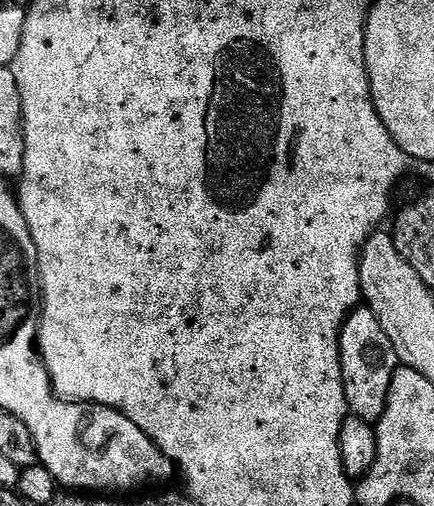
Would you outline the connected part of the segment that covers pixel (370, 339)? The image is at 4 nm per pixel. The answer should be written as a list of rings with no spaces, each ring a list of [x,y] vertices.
[[[358,306],[344,320],[340,331],[340,361],[349,413],[370,425],[379,424],[388,395],[392,393],[390,382],[398,379],[396,368],[401,367],[401,362],[394,350],[394,342],[386,338],[386,330],[382,330],[382,322],[378,322],[372,308]]]

